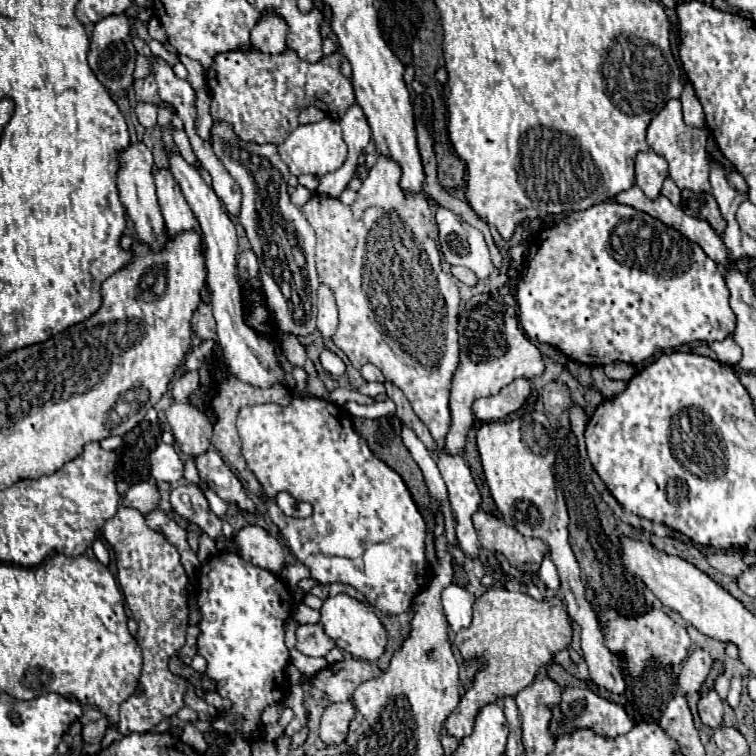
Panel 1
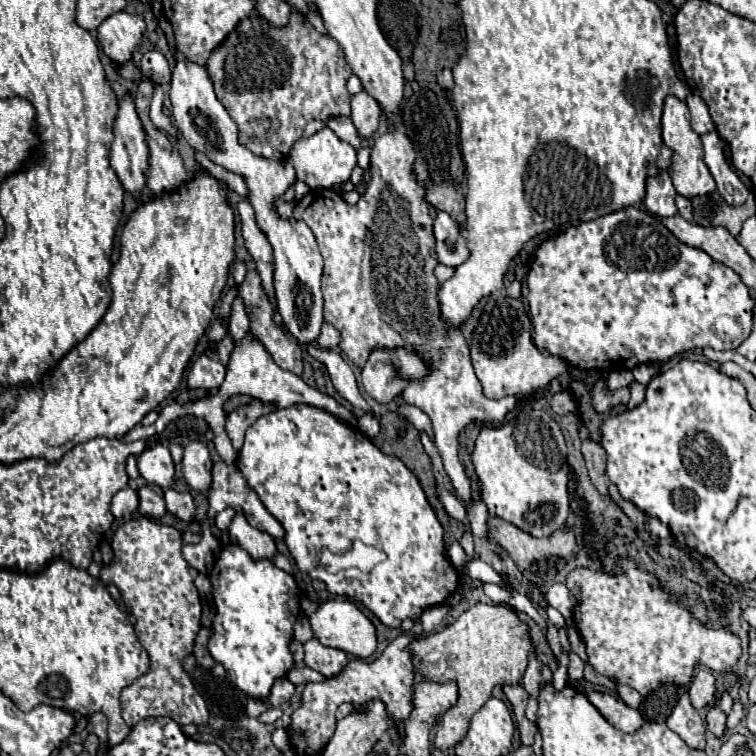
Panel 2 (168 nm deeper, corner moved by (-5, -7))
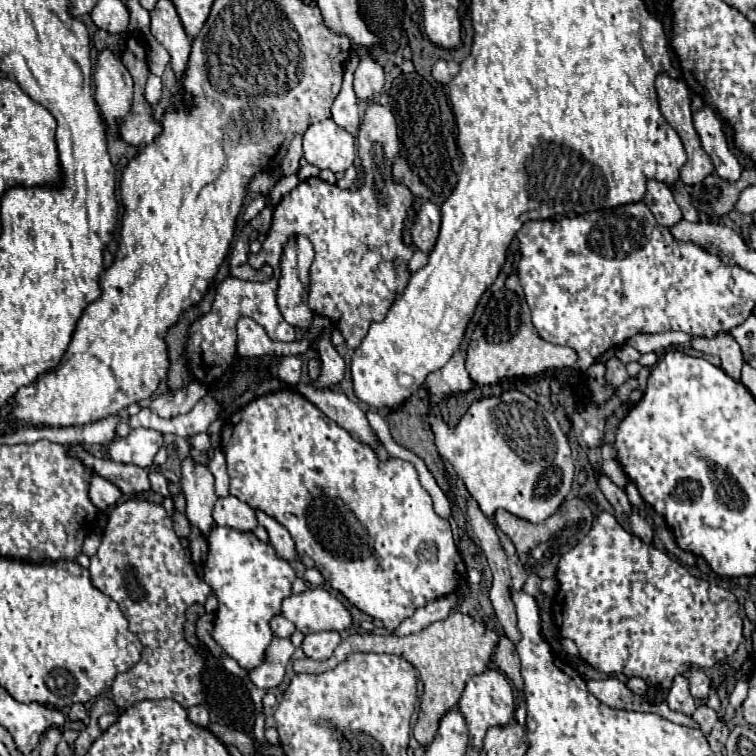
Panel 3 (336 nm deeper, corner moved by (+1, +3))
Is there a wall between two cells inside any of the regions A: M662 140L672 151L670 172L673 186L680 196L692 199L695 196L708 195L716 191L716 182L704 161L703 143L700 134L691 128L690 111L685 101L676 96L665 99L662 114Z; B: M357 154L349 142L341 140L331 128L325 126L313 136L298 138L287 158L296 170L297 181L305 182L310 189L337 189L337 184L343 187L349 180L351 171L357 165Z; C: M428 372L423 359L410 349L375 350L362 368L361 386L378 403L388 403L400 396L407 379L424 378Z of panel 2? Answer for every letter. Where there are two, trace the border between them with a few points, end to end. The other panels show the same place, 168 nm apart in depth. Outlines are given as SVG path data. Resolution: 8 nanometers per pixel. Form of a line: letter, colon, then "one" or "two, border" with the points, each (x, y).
A: one
B: one
C: one

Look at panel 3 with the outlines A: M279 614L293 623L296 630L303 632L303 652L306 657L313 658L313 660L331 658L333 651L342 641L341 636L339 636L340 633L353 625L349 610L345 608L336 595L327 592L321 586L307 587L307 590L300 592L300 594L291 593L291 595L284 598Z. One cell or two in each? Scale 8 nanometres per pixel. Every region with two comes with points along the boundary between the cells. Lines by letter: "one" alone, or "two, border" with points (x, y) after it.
A: two, border (340, 632), (323, 630), (304, 635)

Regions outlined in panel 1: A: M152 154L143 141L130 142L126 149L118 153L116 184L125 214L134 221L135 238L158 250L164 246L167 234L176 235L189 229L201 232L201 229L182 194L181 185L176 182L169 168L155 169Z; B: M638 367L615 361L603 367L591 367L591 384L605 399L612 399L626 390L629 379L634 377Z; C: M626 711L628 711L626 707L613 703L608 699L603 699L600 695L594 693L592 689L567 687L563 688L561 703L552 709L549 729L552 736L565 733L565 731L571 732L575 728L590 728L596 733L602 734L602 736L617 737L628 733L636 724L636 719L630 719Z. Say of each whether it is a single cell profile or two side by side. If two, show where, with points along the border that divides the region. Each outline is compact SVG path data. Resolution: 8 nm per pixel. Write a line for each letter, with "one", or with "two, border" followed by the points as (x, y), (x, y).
A: two, border (154, 168), (153, 183), (156, 200), (163, 218), (164, 229), (167, 233)
B: two, border (603, 368), (604, 373), (609, 378), (623, 379), (627, 382)
C: one

